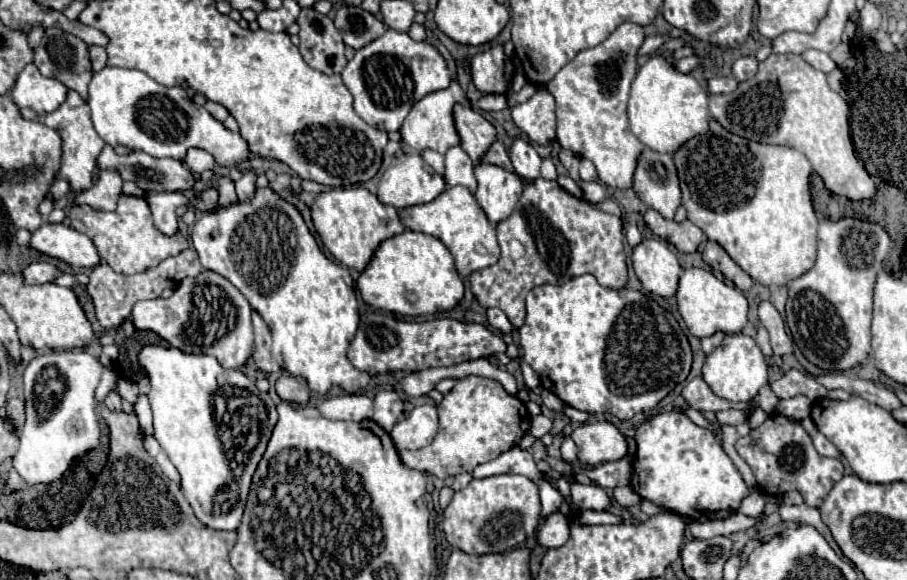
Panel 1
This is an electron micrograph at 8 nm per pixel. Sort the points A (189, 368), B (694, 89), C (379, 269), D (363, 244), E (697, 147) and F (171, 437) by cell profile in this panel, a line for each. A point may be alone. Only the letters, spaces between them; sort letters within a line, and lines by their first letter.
A F
B
C
D
E

